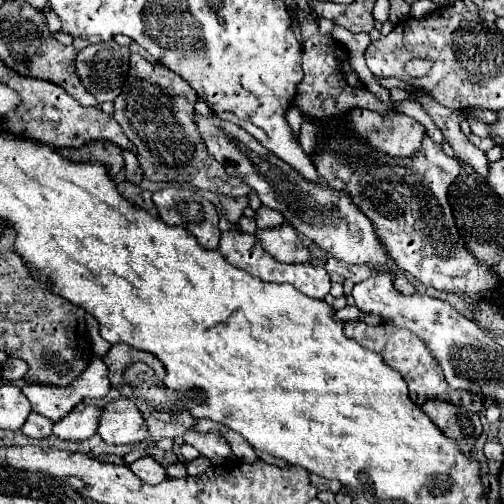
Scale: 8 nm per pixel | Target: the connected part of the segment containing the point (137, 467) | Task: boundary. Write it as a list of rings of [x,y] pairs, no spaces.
[[[152,456],[138,458],[136,462],[130,464],[130,468],[144,484],[158,484],[158,482],[162,482],[166,478],[166,470]]]

